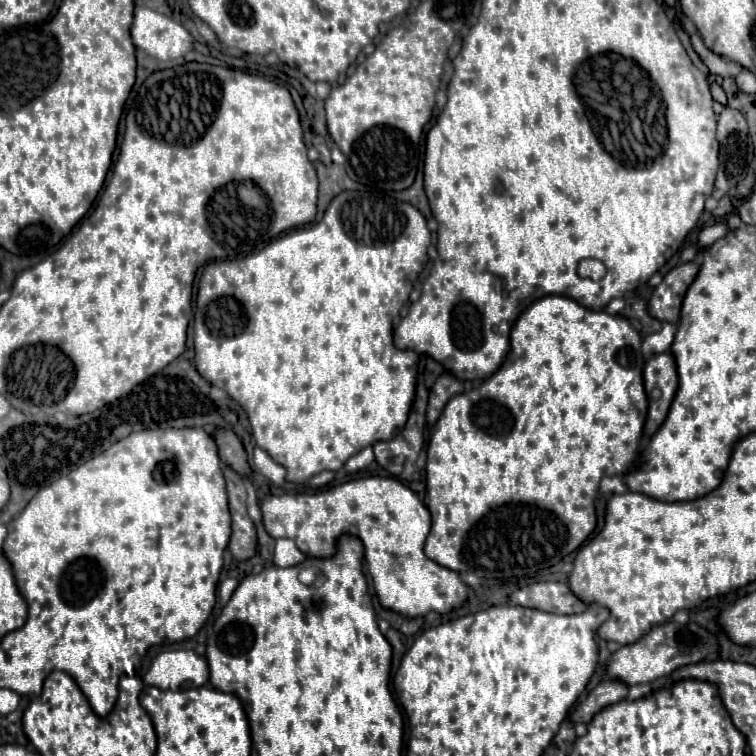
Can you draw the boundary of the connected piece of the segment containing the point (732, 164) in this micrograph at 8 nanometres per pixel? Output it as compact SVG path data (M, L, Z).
M724 108L718 116L718 132L716 138L720 142L720 170L716 176L712 198L720 200L738 182L744 180L748 166L754 158L752 140L748 134L748 124L740 112L734 108Z

